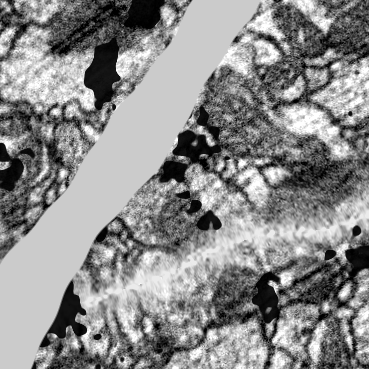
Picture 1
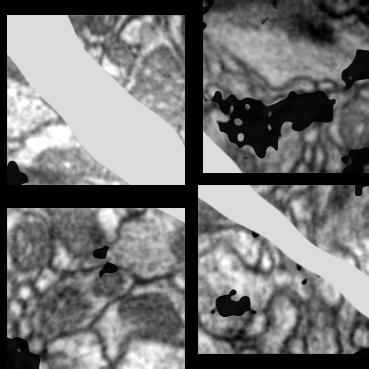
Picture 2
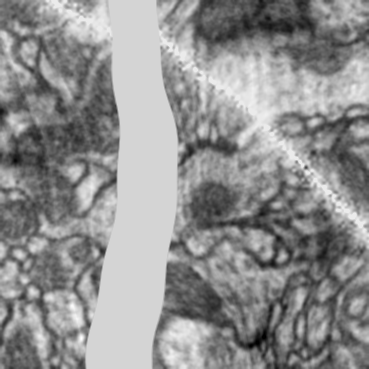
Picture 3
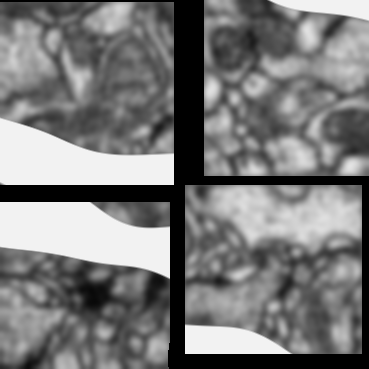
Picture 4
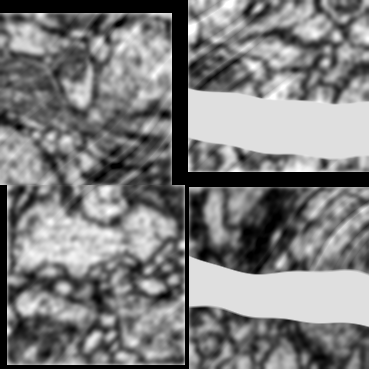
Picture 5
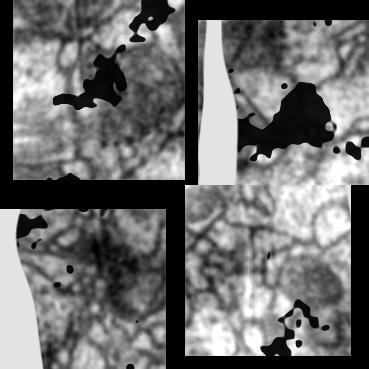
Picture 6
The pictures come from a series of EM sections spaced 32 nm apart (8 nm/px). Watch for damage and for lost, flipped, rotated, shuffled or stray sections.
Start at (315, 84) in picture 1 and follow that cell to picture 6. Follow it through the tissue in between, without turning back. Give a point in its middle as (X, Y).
(69, 52)

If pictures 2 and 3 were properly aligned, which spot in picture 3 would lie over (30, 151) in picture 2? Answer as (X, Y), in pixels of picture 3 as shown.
(13, 131)

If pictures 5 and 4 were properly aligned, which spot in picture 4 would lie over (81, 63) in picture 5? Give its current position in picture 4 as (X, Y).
(72, 50)

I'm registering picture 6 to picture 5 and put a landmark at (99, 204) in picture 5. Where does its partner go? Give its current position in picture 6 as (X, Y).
(319, 63)

